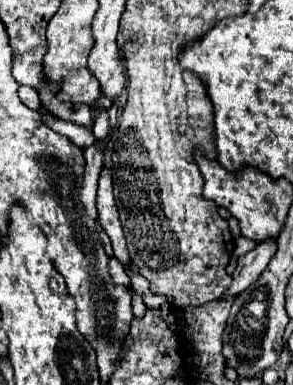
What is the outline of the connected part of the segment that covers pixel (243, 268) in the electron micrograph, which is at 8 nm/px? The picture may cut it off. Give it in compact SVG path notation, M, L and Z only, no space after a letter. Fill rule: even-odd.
M262 242L262 244L256 244L256 248L252 252L240 256L236 272L232 274L232 284L222 294L220 300L234 298L240 292L244 292L250 284L254 284L260 278L260 274L264 272L264 268L268 266L268 262L274 256L274 252L276 252L276 244L274 242Z

